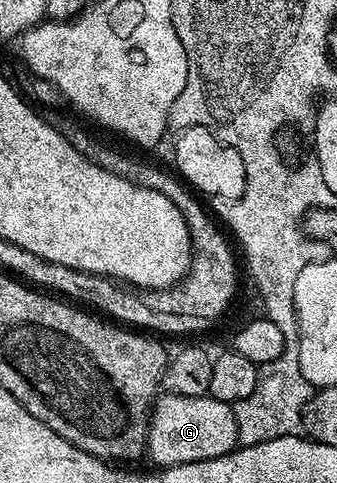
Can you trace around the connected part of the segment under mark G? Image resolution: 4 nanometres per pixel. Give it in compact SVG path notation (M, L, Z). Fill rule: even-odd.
M163 393L155 397L149 414L145 453L148 458L150 454L155 467L216 460L216 456L230 454L239 445L234 407L229 402L221 402L209 396L193 398Z

